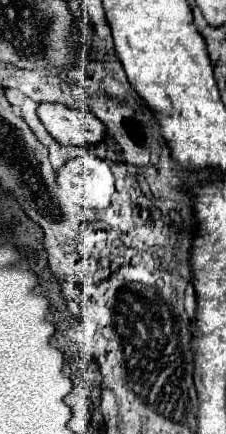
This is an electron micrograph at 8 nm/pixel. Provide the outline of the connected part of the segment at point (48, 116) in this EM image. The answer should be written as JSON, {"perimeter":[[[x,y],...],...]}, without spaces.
{"perimeter":[[[44,102],[38,106],[38,116],[40,116],[42,124],[46,126],[46,130],[50,132],[50,136],[66,146],[84,146],[84,144],[96,146],[106,138],[106,126],[90,110],[75,110],[64,104]]]}

